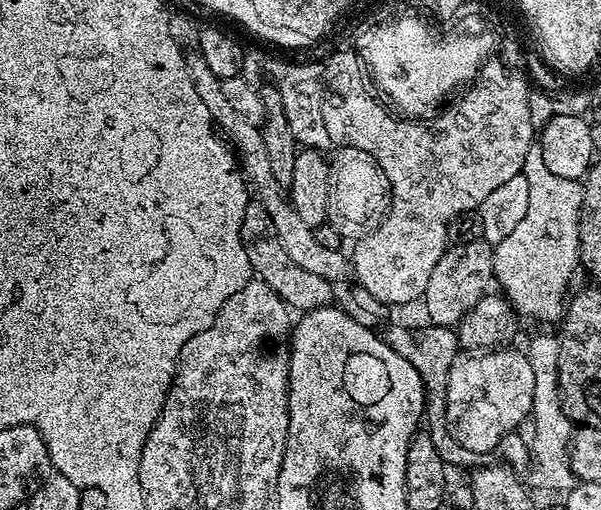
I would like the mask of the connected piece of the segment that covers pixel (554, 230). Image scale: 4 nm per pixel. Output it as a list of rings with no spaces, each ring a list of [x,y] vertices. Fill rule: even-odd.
[[[532,146],[526,155],[521,175],[528,178],[528,214],[518,223],[516,230],[508,234],[494,249],[494,280],[499,284],[510,305],[519,317],[530,320],[557,321],[564,312],[564,301],[567,299],[566,287],[574,276],[574,267],[580,264],[580,213],[582,210],[583,185],[576,180],[560,178],[548,170],[542,157],[541,147]]]

